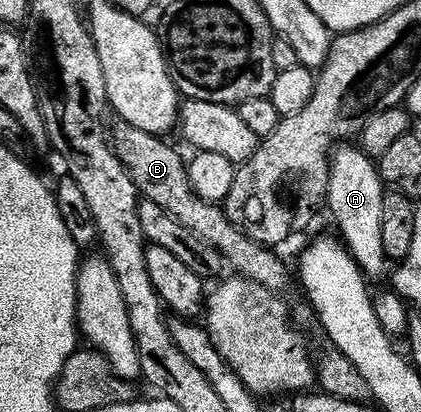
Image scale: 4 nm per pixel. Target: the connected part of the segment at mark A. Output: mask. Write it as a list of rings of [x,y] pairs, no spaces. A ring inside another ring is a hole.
[[[339,143],[332,148],[327,162],[325,209],[331,212],[331,217],[339,228],[338,236],[342,244],[367,279],[379,277],[383,272],[386,274],[389,269],[389,259],[385,255],[385,249],[381,247],[381,207],[384,192],[385,186],[379,177],[376,162],[362,149],[351,143]]]

